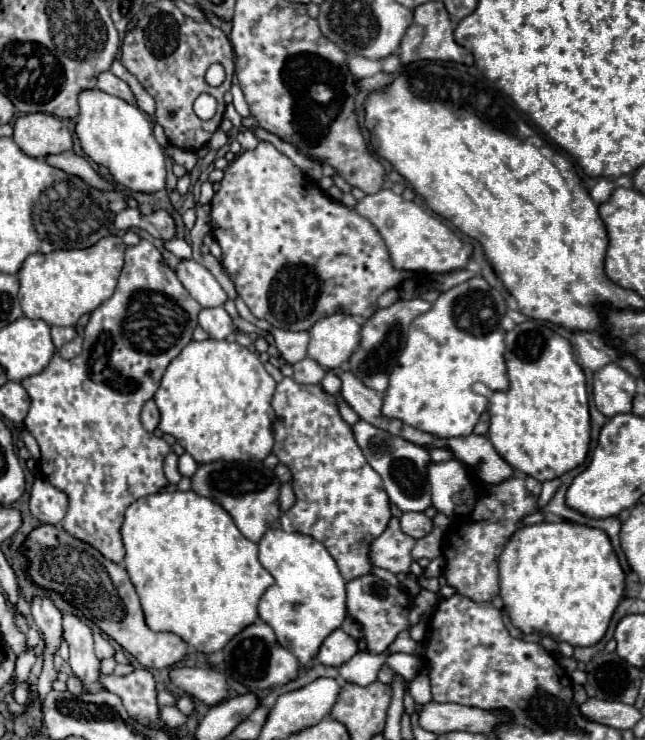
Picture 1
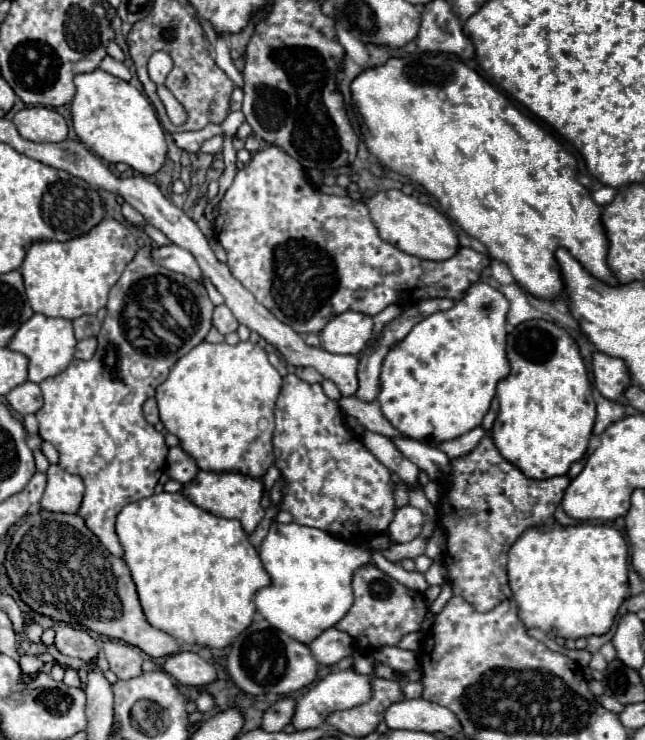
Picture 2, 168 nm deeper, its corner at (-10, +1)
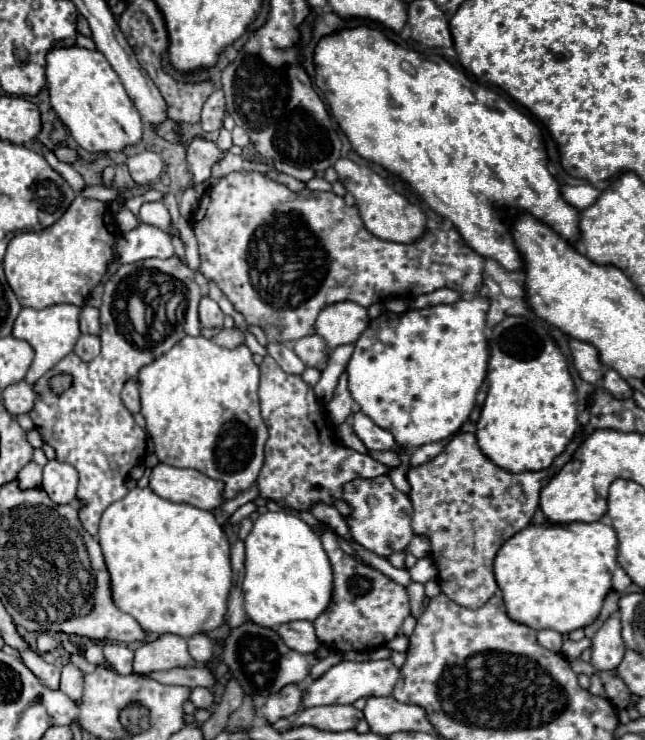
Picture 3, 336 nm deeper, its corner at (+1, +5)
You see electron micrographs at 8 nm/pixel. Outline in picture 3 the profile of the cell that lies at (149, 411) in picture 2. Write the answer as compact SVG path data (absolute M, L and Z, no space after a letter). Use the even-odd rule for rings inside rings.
M129 379L121 391L121 399L125 403L125 407L131 411L131 413L137 413L141 409L141 403L139 403L139 391L137 391L137 383L133 379Z

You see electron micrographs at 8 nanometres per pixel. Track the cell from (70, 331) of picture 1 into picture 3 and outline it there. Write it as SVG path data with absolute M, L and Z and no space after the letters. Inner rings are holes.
M89 305L83 307L81 333L93 333L93 335L101 333L101 321L99 321L99 309L97 307L89 307Z

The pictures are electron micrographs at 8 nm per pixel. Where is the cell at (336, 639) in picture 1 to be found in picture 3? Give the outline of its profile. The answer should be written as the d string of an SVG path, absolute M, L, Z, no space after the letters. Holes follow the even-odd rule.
M291 621L277 627L279 637L285 641L285 645L293 651L299 651L303 655L315 653L319 649L317 635L313 633L313 625L309 621Z

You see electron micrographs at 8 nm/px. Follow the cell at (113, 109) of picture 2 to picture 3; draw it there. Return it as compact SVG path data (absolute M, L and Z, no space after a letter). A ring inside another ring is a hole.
M53 47L47 53L47 89L51 97L51 107L57 111L59 119L71 131L75 141L91 153L121 151L133 145L143 135L143 123L133 107L125 87L121 85L113 67L105 61L103 53L97 49L73 47Z

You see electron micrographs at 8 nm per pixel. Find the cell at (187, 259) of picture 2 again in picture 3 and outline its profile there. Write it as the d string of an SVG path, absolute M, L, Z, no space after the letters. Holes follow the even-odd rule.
M139 223L137 229L123 233L121 245L117 245L117 261L119 263L135 263L149 257L171 257L175 253L171 245L171 237L155 225Z

